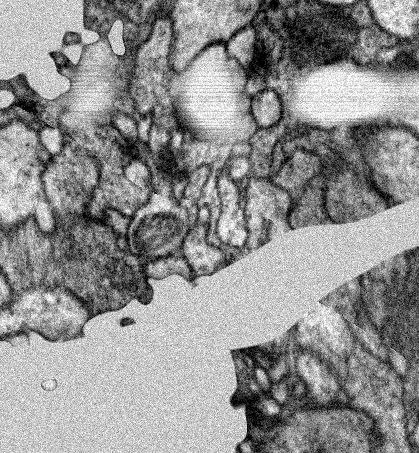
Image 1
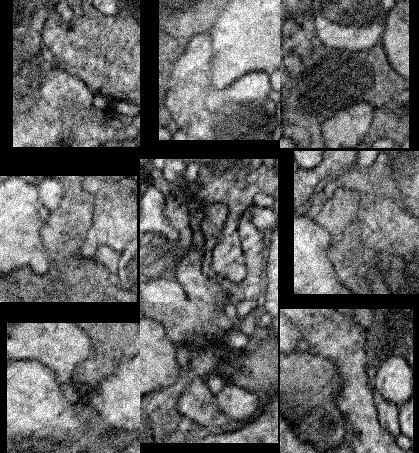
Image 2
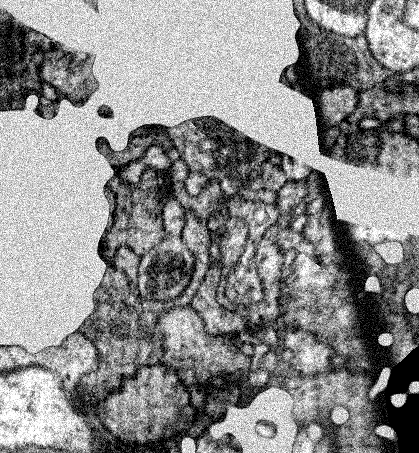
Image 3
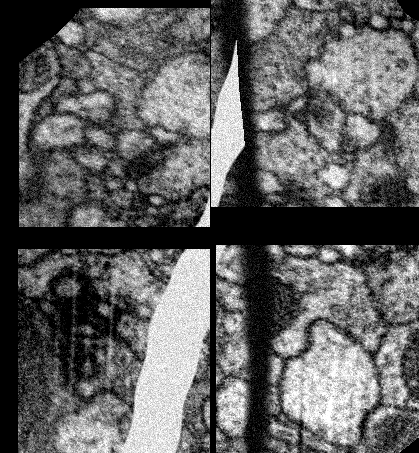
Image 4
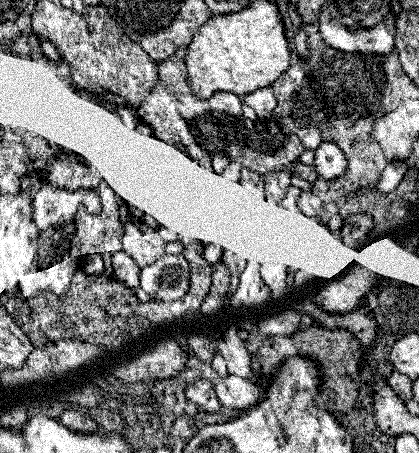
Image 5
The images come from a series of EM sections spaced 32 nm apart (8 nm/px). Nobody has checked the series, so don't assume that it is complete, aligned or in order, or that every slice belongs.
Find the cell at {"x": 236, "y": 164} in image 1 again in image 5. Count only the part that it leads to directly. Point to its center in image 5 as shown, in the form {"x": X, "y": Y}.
{"x": 311, "y": 205}

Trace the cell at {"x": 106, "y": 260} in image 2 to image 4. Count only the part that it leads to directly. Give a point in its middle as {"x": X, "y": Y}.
{"x": 271, "y": 121}

